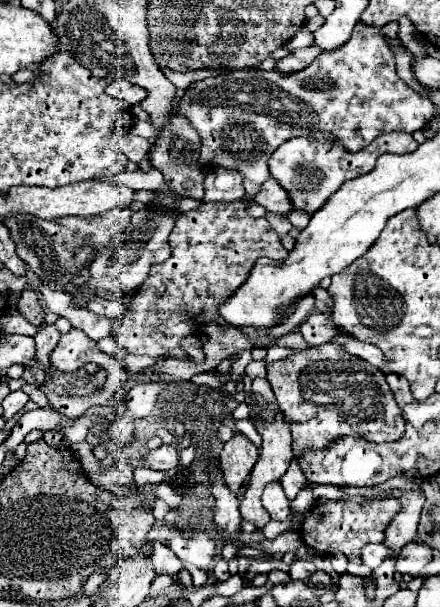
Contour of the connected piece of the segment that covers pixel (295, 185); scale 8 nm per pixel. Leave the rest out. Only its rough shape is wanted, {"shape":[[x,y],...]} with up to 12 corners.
{"shape":[[384,133],[360,153],[292,137],[268,159],[292,211],[316,213],[382,153],[412,153],[408,133]]}

